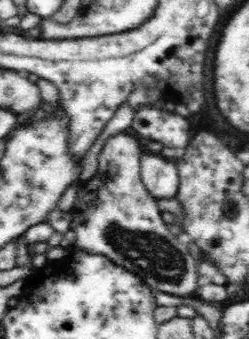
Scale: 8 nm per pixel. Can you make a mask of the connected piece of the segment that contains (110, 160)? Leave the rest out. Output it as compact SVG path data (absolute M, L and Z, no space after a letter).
M127 132L105 140L98 155L97 175L87 181L77 195L77 203L69 219L76 235L75 246L89 254L107 256L112 262L138 275L148 286L177 295L195 297L198 283L198 258L193 256L181 237L171 232L171 224L163 221L157 200L145 187L140 176L143 141Z

